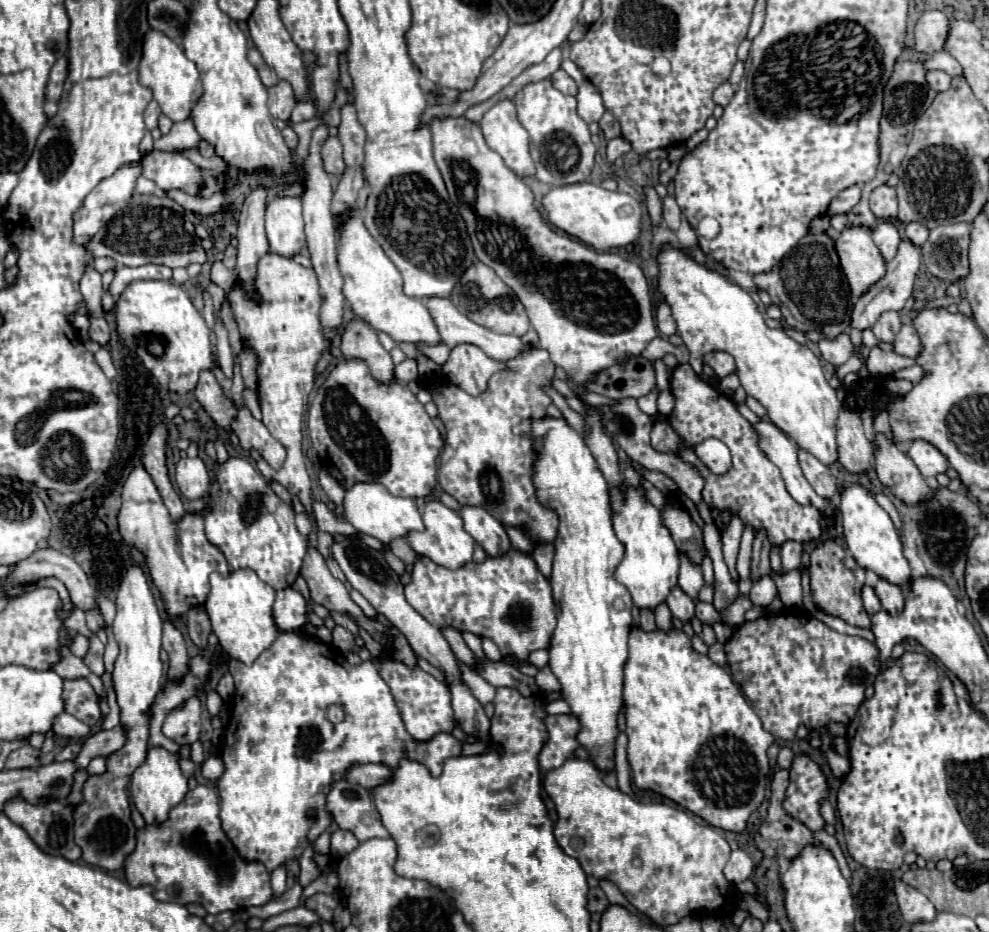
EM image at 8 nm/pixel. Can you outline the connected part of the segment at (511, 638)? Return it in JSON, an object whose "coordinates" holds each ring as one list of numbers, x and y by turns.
{"coordinates":[[510,549,500,557,486,557,484,563,468,561,456,571,436,565,428,557,422,557,412,569,412,583,408,583,404,591,406,601,436,629,440,625,452,625,460,631,470,631,478,637,488,637,500,647,502,653,514,653,520,661,524,661,536,649,550,647,552,629,556,627,552,589,548,579,540,573,532,555,524,551]]}

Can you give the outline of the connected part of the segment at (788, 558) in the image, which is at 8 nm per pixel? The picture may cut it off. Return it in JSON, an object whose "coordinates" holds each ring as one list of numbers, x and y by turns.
{"coordinates":[[786,541,786,543,780,547,780,559,782,559,782,569,784,569,784,573,800,567,802,551,804,551,804,547,802,547,800,543,796,543,796,541]]}

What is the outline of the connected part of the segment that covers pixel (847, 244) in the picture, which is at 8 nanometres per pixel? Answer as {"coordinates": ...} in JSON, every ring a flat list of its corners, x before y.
{"coordinates":[[846,225,834,239,834,245,852,295,862,295,886,273,886,263,880,257,880,251,876,249,870,233,862,227]]}

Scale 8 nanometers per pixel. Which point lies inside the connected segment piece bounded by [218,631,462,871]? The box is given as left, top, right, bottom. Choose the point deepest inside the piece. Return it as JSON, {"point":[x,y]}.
{"point":[281,752]}

